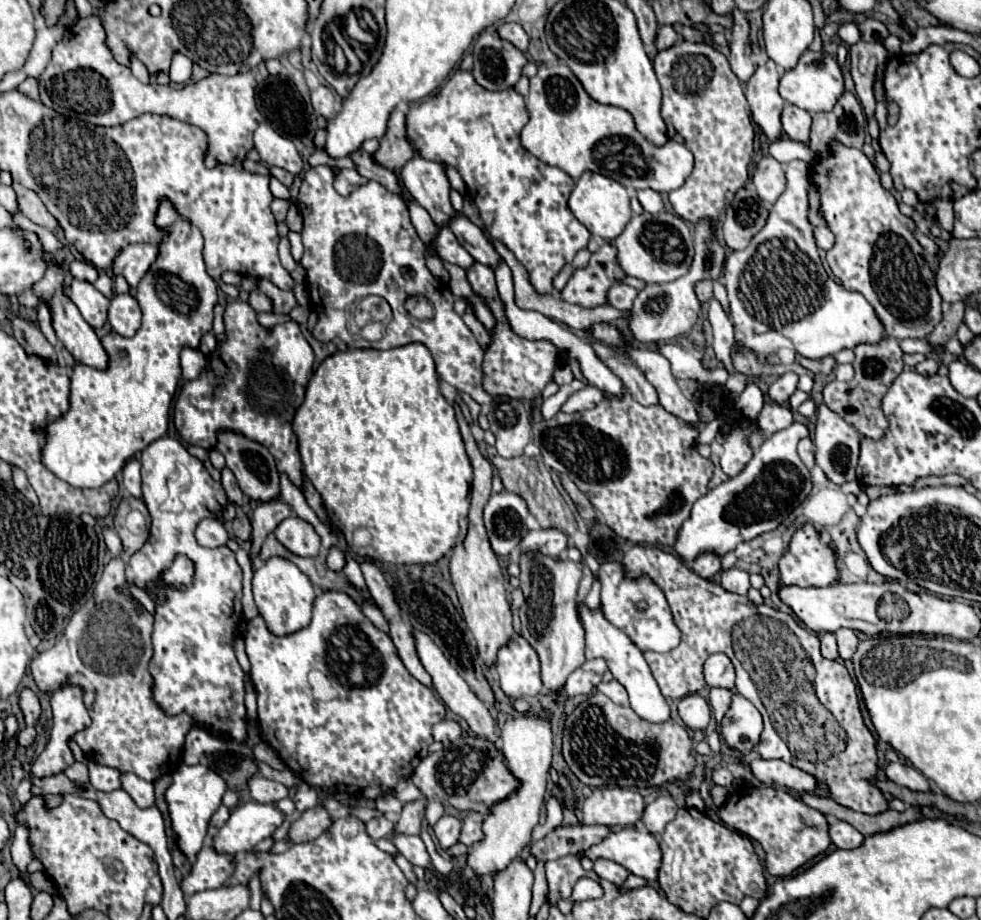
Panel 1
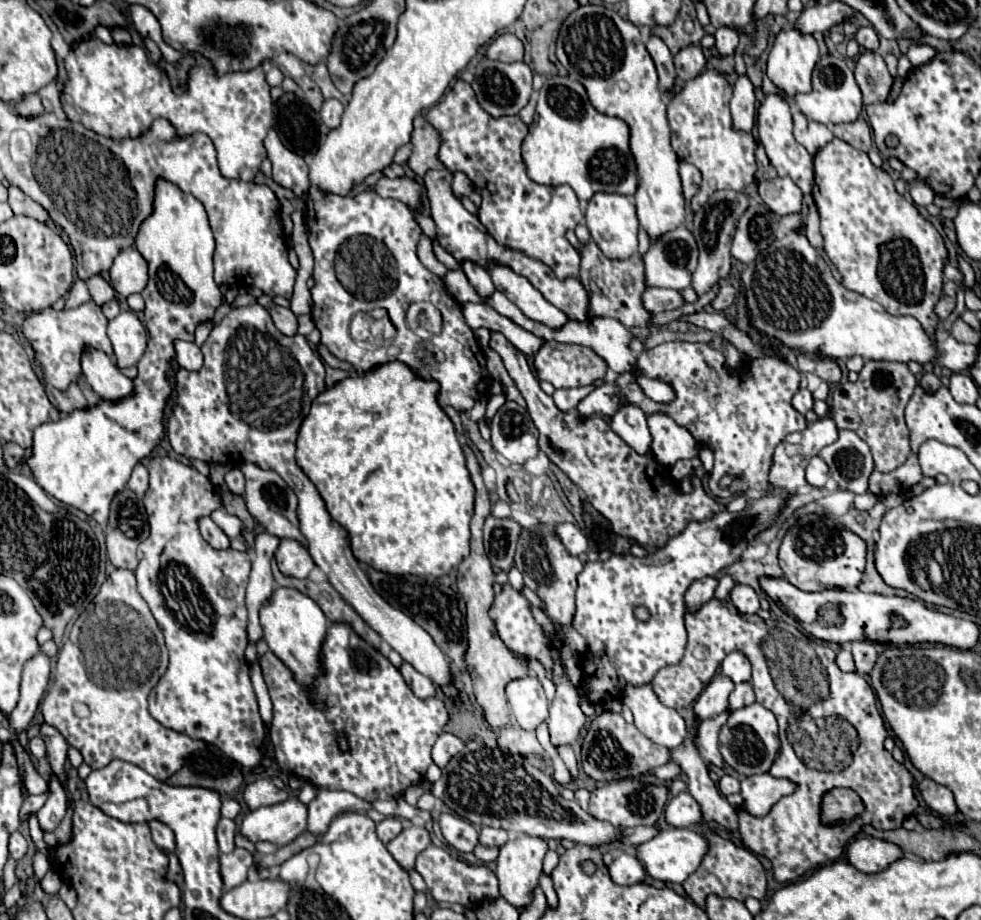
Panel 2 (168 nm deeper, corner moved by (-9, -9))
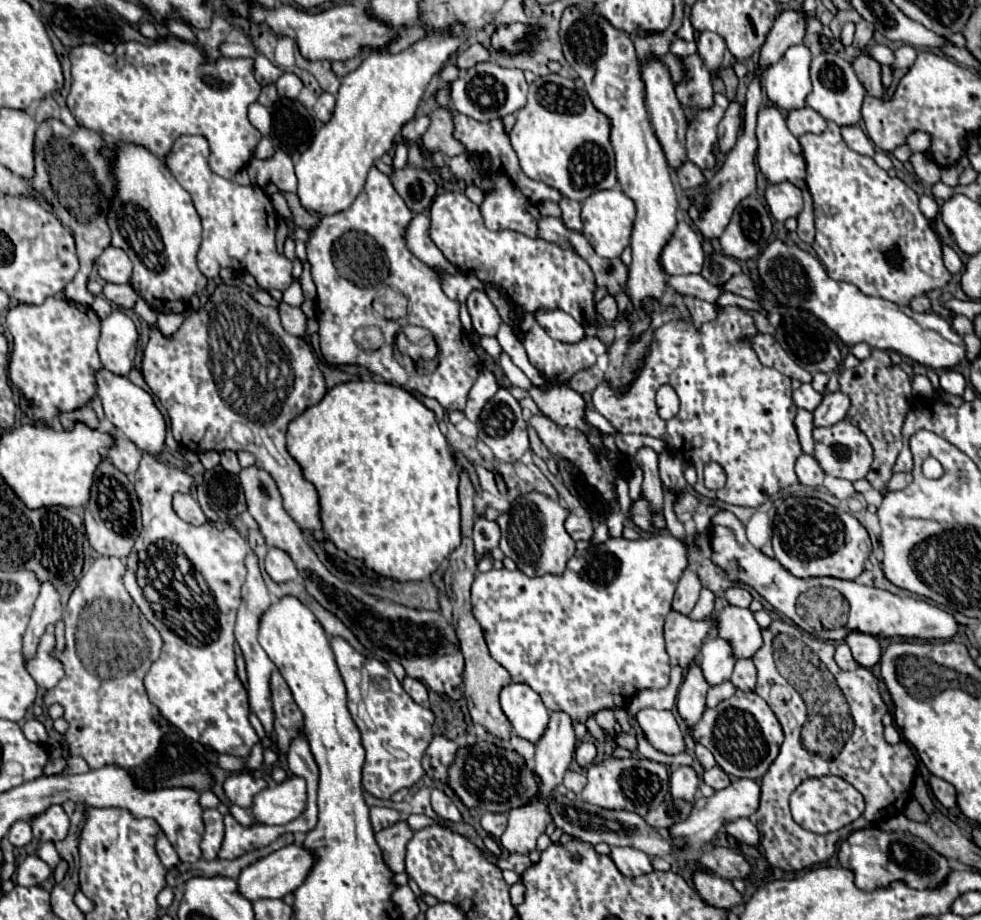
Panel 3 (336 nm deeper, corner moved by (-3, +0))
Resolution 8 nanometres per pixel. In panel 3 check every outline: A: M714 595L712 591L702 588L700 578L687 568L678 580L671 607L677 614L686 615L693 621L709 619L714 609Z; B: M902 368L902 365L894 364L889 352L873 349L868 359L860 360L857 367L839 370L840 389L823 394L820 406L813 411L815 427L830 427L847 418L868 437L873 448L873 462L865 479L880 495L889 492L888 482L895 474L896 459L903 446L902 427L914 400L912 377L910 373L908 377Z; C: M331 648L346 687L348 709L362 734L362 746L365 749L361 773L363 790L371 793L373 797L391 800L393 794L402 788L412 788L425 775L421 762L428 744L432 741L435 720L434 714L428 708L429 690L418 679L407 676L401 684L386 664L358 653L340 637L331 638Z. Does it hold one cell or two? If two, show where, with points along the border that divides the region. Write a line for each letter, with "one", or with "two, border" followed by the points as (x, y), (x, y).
A: two, border (703, 588), (699, 592), (697, 601), (686, 615)
B: two, border (839, 390), (850, 400), (850, 406), (846, 414), (847, 417)
C: two, border (403, 684), (403, 690), (414, 701), (427, 705)

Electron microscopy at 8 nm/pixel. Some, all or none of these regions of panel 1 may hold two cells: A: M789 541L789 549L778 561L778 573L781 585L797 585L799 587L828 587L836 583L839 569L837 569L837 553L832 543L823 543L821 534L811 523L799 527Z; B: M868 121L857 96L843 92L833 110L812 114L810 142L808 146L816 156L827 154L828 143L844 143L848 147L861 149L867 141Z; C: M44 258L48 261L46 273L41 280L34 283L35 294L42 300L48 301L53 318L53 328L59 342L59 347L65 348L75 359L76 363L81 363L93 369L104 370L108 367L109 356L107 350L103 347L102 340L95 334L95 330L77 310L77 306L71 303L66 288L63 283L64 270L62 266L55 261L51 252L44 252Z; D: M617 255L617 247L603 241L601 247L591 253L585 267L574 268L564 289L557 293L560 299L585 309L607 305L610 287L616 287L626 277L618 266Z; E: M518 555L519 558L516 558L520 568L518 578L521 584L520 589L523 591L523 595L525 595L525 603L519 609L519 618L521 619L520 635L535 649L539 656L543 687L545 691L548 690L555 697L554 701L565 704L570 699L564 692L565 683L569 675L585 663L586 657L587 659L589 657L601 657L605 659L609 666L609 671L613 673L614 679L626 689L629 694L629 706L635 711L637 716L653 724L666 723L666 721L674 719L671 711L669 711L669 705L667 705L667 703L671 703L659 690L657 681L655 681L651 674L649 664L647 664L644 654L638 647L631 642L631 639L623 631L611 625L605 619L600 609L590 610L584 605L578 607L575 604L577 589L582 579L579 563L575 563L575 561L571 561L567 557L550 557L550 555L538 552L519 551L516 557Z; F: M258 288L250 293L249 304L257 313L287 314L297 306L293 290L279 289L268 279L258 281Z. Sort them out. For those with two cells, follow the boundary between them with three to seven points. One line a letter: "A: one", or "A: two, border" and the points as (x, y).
A: one
B: one
C: one
D: one
E: two, border (579, 607), (577, 615), (585, 633), (583, 650), (585, 657)
F: two, border (258, 287), (271, 300), (273, 311)

